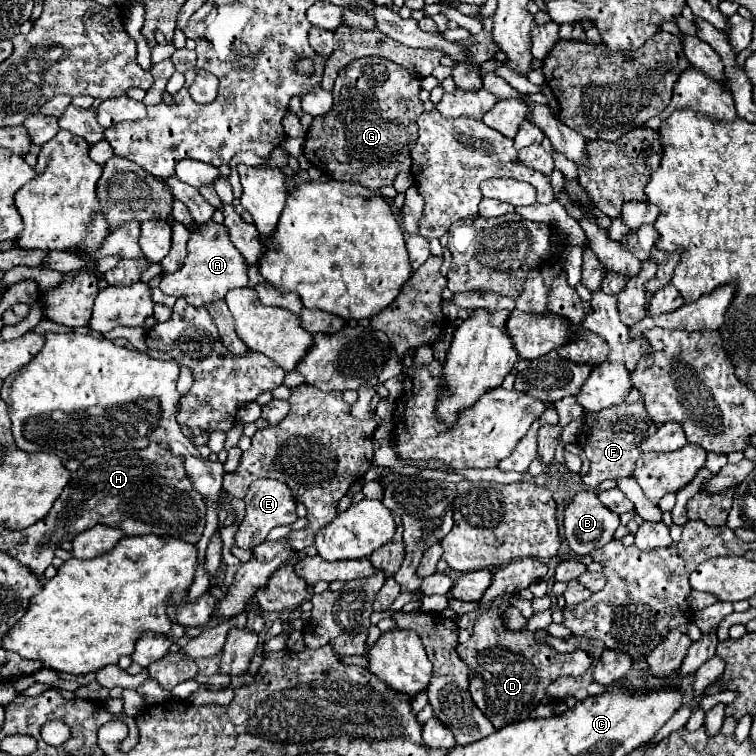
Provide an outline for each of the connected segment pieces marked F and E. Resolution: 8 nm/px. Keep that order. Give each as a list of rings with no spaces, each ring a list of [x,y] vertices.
[[[632,387],[620,405],[604,409],[600,413],[584,411],[582,419],[584,423],[578,435],[578,443],[590,461],[590,471],[588,475],[582,477],[582,481],[588,487],[596,489],[598,483],[602,483],[604,479],[618,479],[624,475],[632,475],[634,463],[640,457],[636,443],[642,437],[650,437],[656,431],[656,425],[654,421],[650,421],[650,415],[646,413],[646,407],[642,405],[642,397],[638,395],[638,391]]]
[[[258,479],[250,485],[250,489],[244,497],[244,503],[246,503],[246,517],[236,531],[236,545],[240,549],[254,549],[268,537],[268,533],[274,527],[290,525],[296,521],[296,501],[286,483],[280,483],[274,479]]]

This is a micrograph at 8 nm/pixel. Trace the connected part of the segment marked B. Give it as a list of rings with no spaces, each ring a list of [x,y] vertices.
[[[594,491],[576,493],[564,511],[568,545],[580,557],[606,545],[618,525],[620,517],[616,513],[610,513],[610,509],[598,501],[598,495]]]

